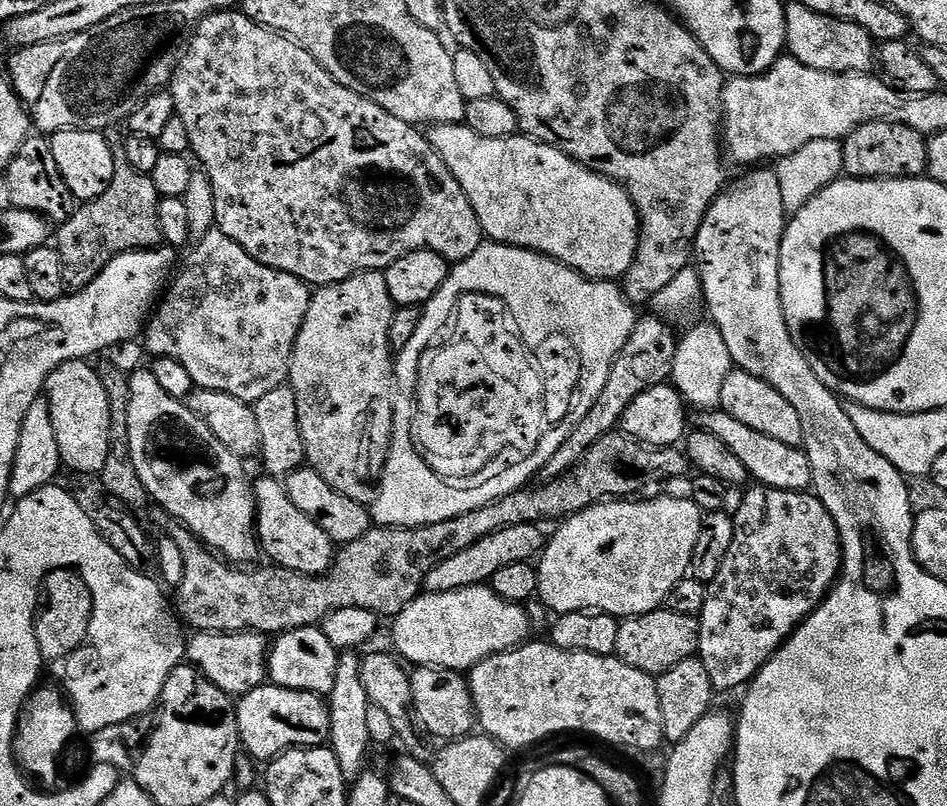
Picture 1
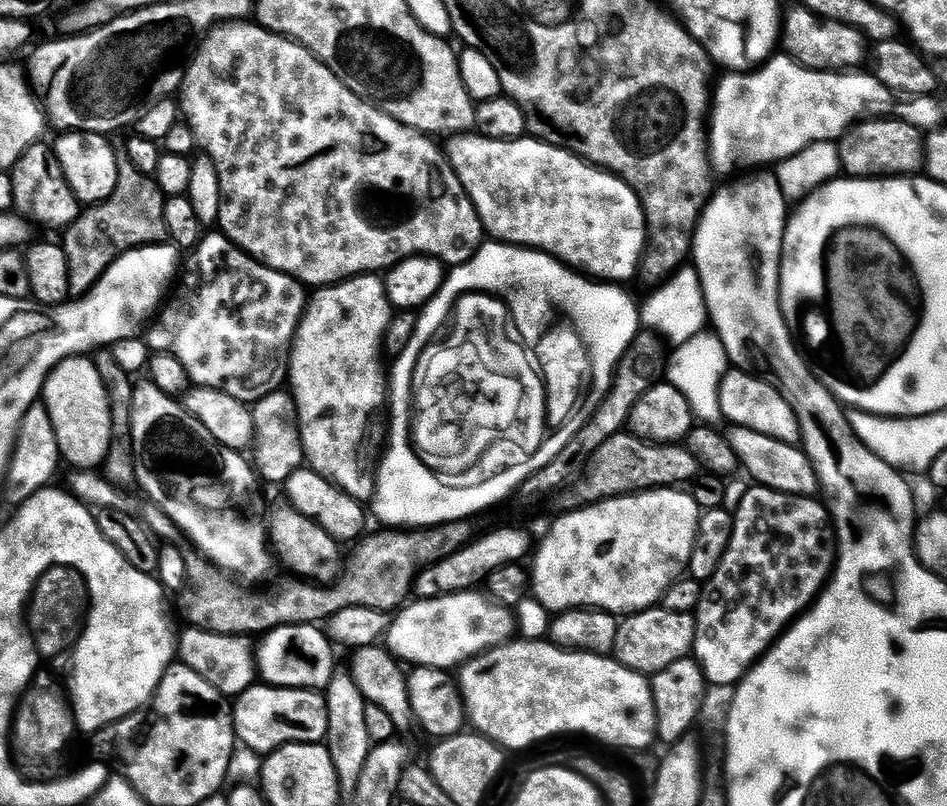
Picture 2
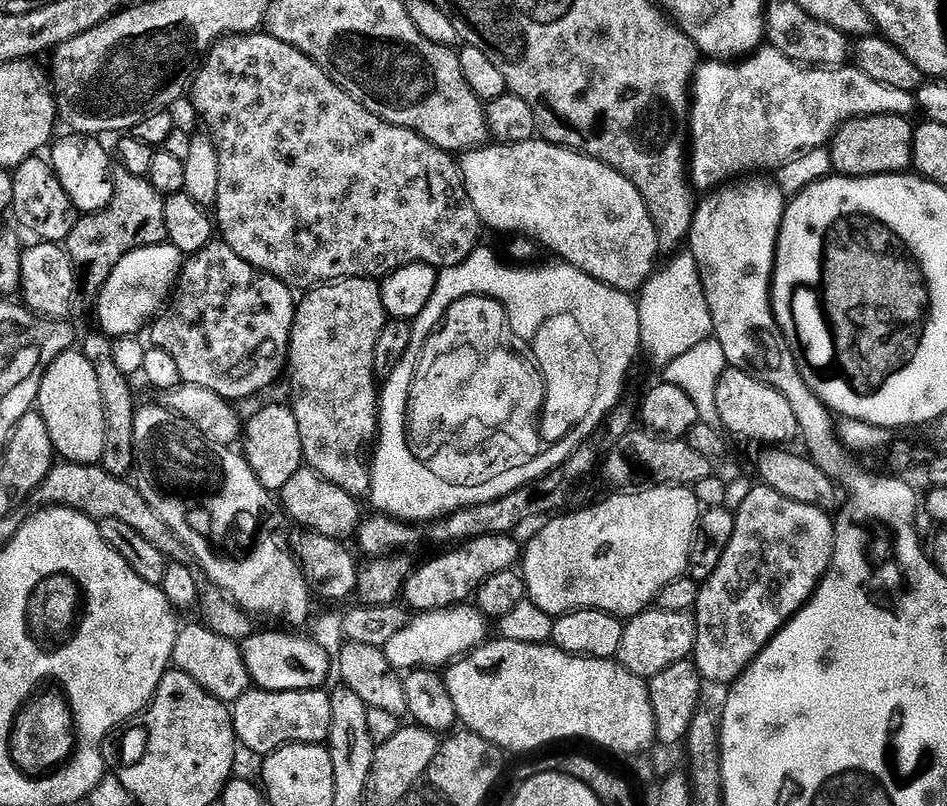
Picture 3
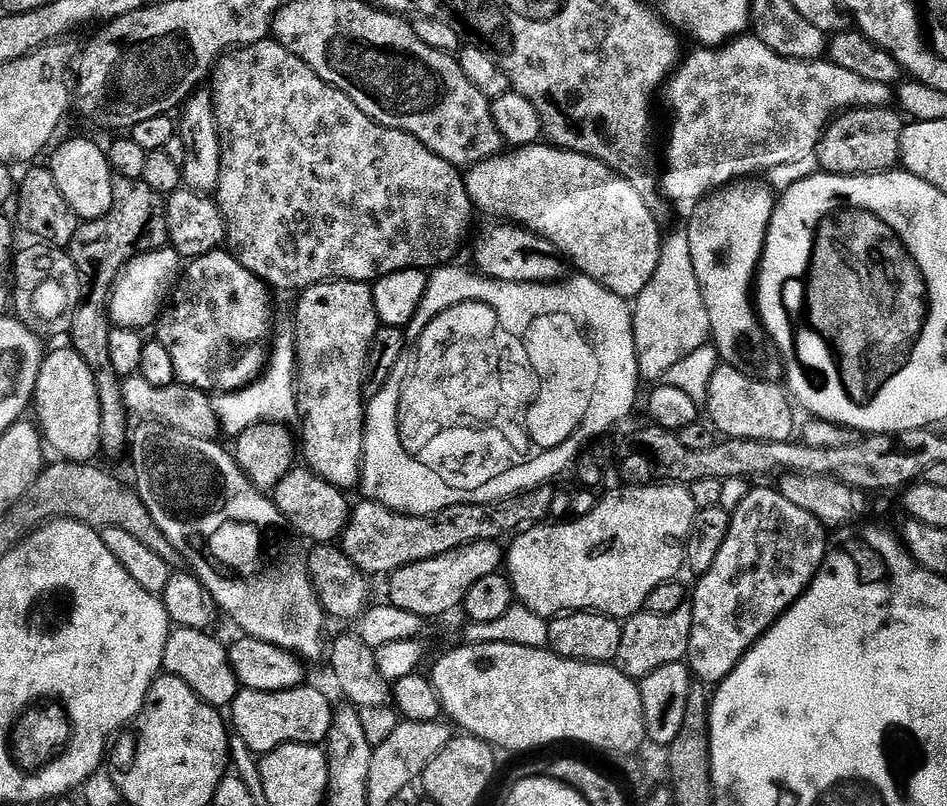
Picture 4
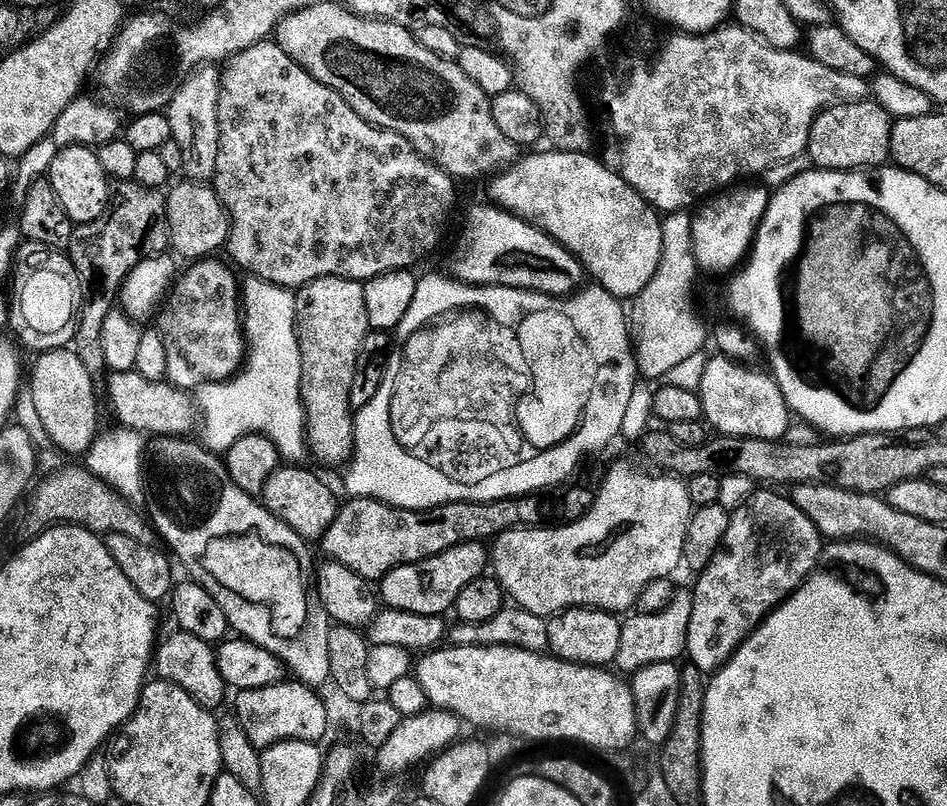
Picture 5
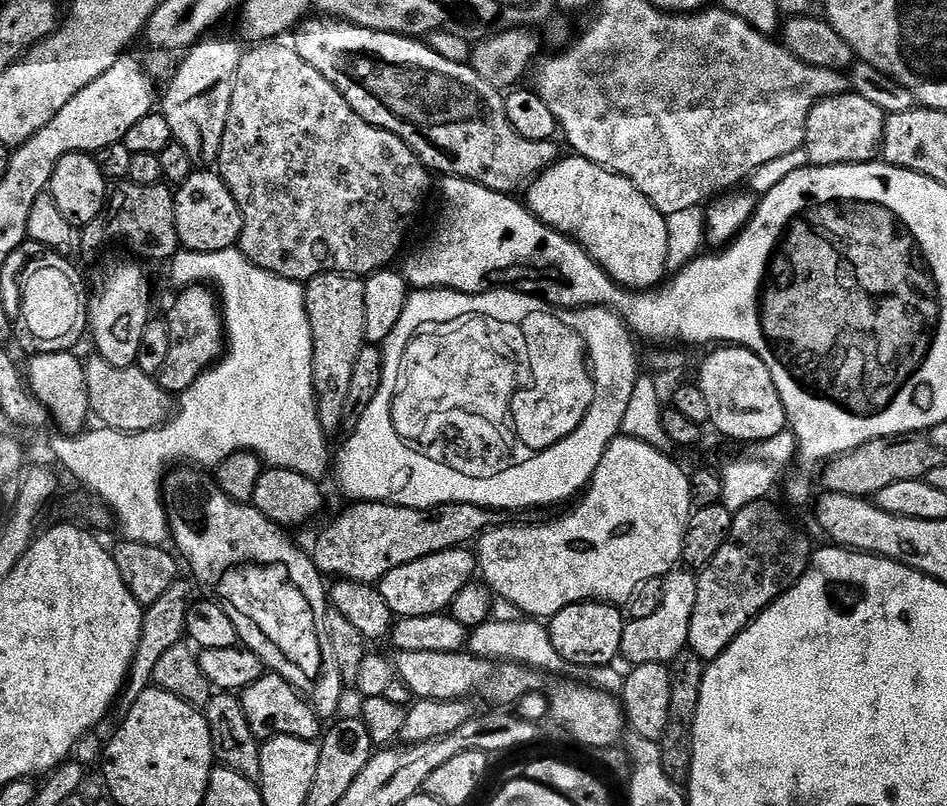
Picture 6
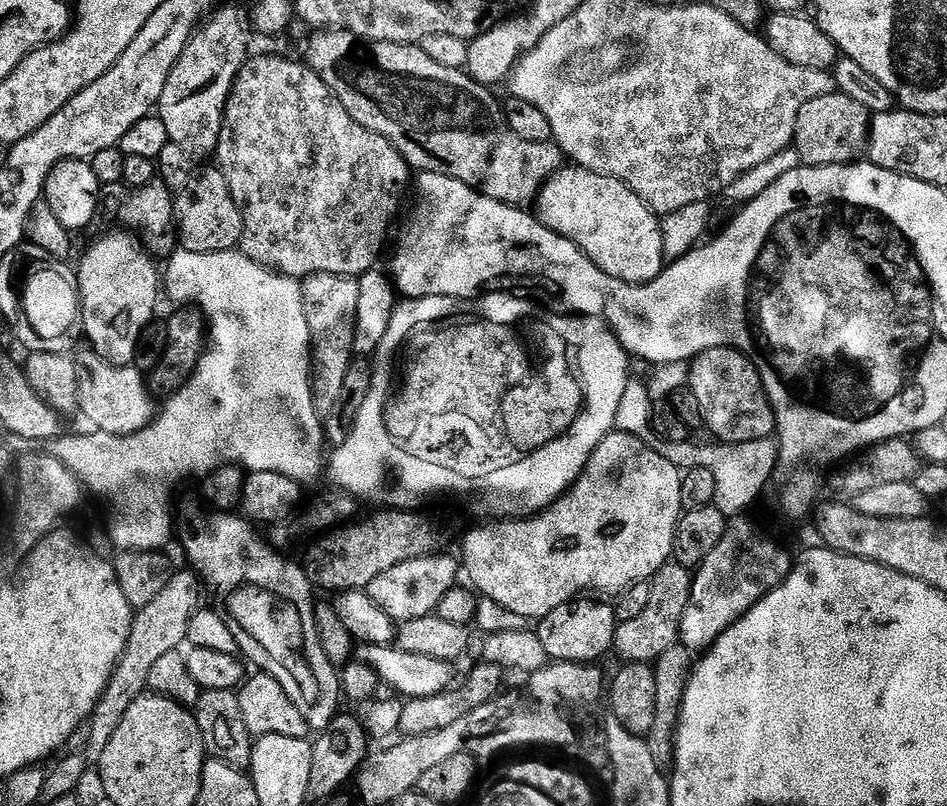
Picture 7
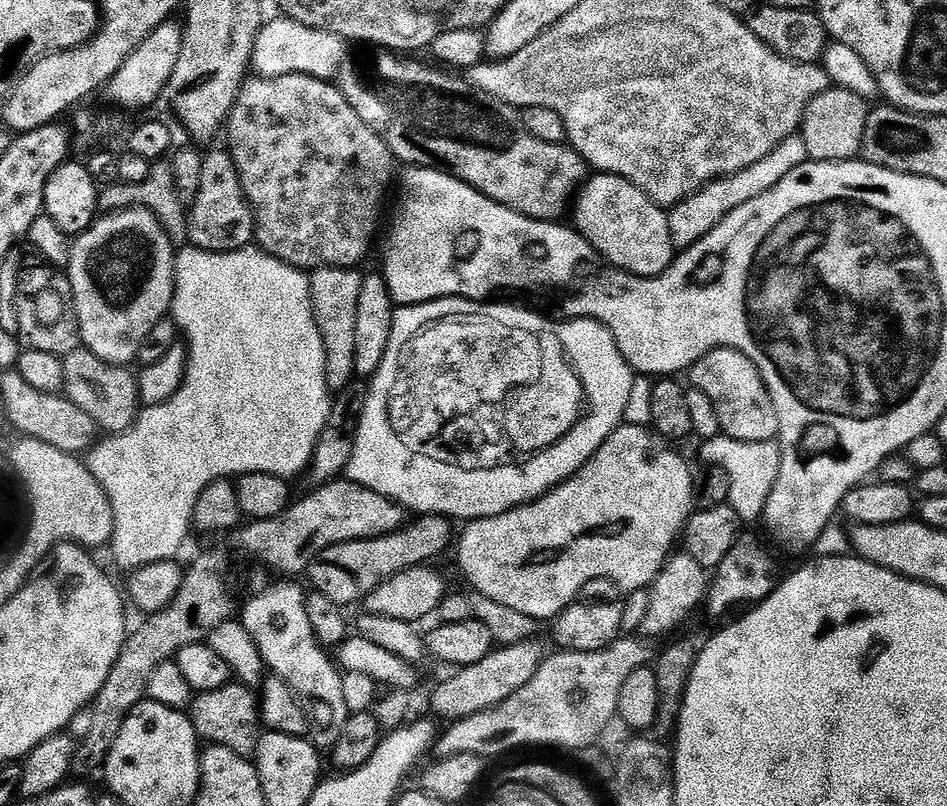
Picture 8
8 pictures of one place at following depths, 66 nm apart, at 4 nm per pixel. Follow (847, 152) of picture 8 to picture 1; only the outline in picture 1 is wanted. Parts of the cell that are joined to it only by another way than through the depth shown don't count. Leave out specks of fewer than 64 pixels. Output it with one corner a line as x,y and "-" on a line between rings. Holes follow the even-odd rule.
873,122
861,124
853,132
843,137
844,172
854,180
903,180
905,178
920,178
928,171
928,140
923,132
914,130
905,124
889,124

